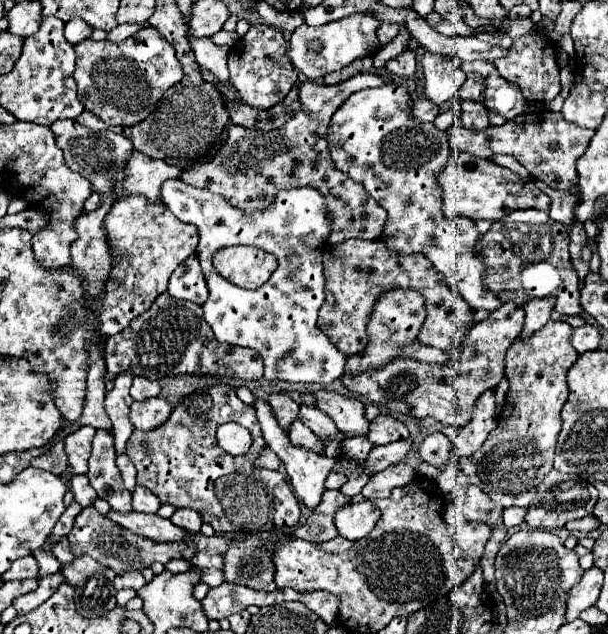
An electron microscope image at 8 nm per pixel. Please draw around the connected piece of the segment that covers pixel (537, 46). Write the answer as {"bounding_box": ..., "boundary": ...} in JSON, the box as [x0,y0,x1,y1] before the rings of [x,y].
{"bounding_box":[494,30,560,102],"boundary":[[[532,30],[528,34],[522,34],[518,38],[514,38],[512,48],[508,50],[508,54],[500,60],[494,62],[498,74],[508,80],[510,84],[516,84],[526,100],[534,100],[534,102],[550,102],[558,96],[560,92],[560,68],[556,62],[556,54],[554,48],[550,48],[550,40],[546,38],[544,32],[540,30]]]}

